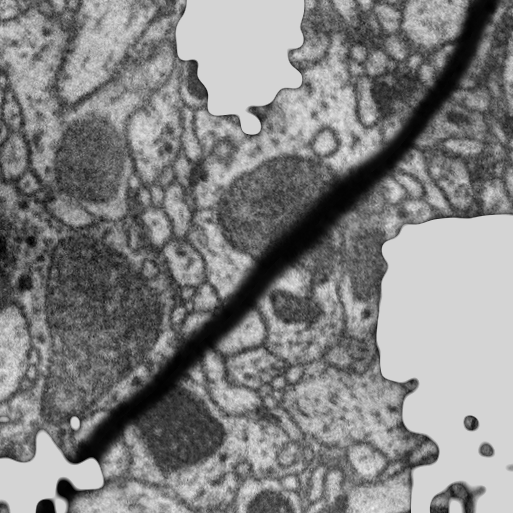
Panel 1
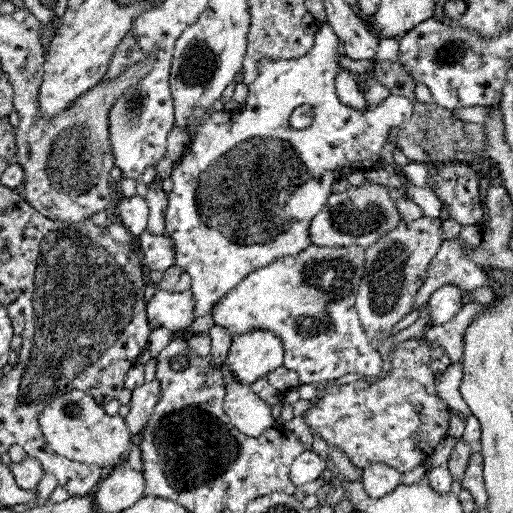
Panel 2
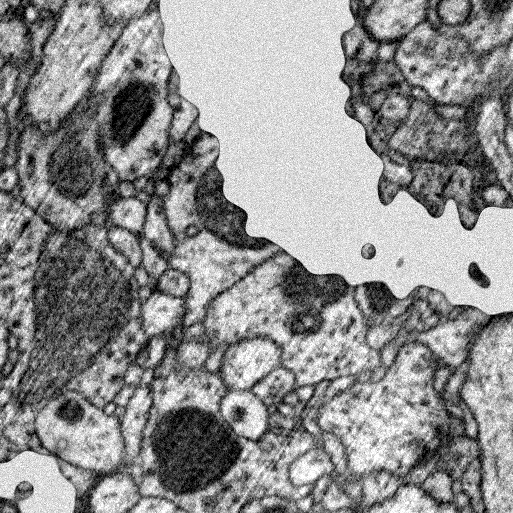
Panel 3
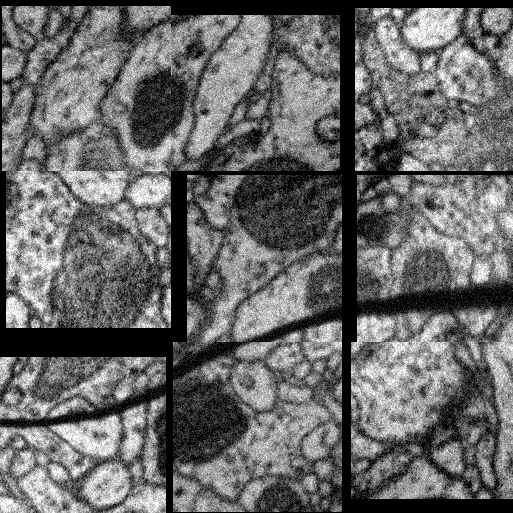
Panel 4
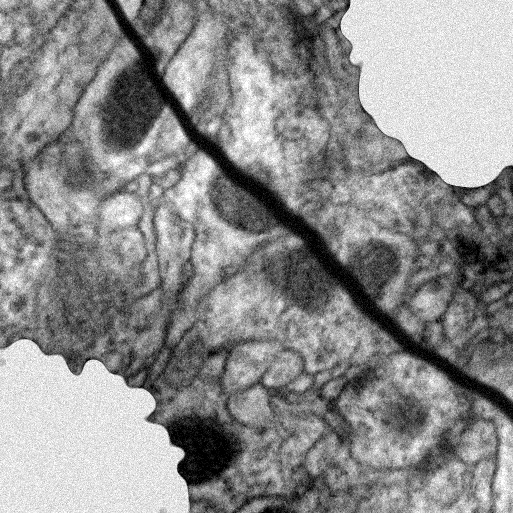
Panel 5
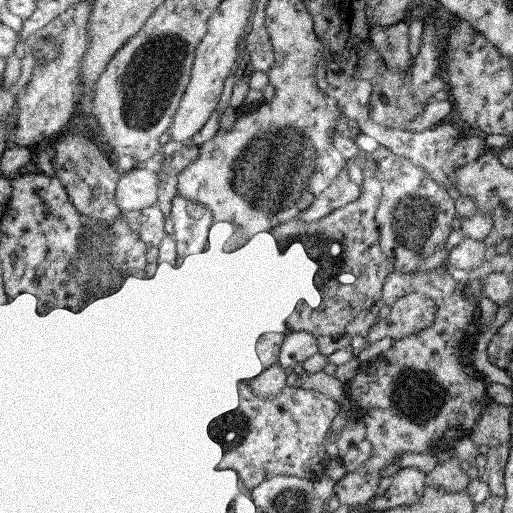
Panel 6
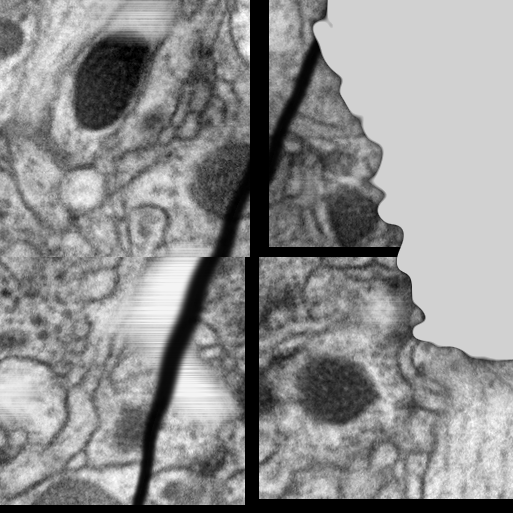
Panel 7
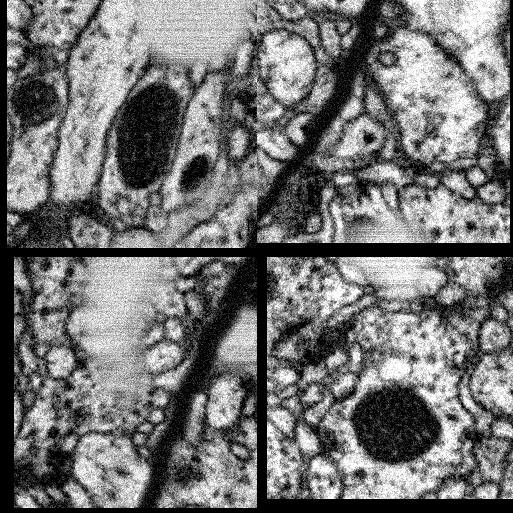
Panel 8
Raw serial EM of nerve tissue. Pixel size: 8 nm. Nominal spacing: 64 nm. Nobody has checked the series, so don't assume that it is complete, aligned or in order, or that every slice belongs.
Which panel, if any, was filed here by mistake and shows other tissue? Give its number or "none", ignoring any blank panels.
none

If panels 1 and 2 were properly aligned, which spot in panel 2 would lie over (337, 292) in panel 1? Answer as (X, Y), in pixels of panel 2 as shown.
(357, 309)

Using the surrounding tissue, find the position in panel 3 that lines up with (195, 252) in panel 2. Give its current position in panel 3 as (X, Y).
(195, 252)

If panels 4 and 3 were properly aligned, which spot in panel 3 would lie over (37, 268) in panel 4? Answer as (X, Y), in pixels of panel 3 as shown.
(10, 296)

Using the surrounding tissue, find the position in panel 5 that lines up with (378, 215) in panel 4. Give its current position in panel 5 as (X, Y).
(322, 225)

